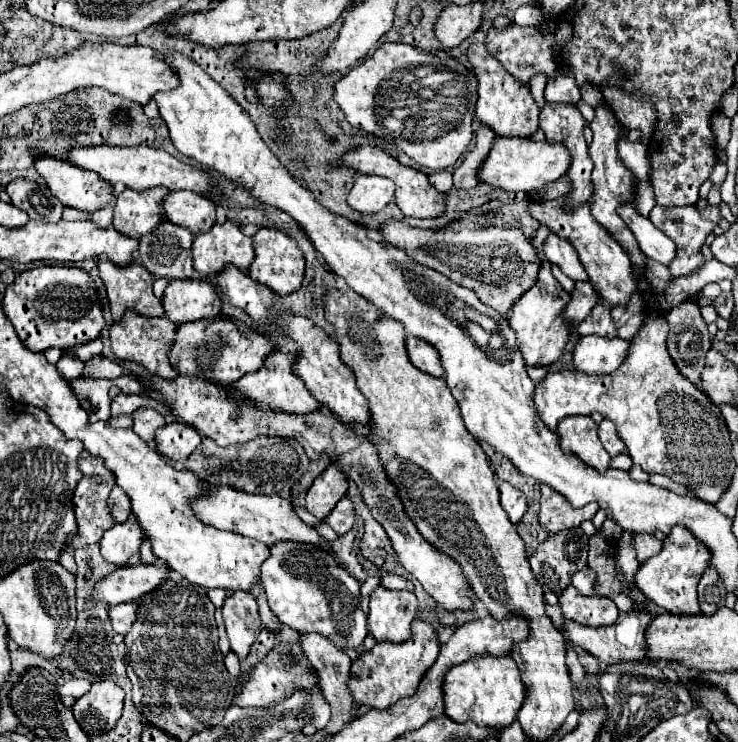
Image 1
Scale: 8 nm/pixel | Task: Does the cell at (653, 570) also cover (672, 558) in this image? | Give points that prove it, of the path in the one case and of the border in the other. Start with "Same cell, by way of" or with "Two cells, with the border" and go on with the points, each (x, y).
Same cell, by way of (666, 565)

